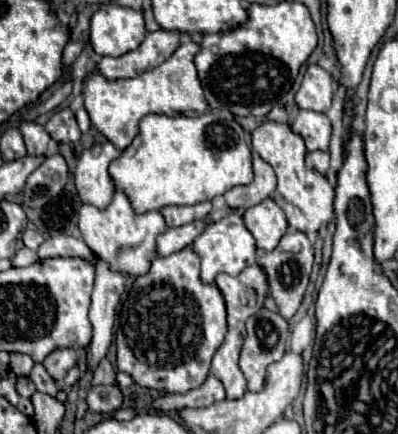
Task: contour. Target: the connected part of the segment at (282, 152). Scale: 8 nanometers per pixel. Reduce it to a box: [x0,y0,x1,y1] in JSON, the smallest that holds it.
[252,122,334,234]

